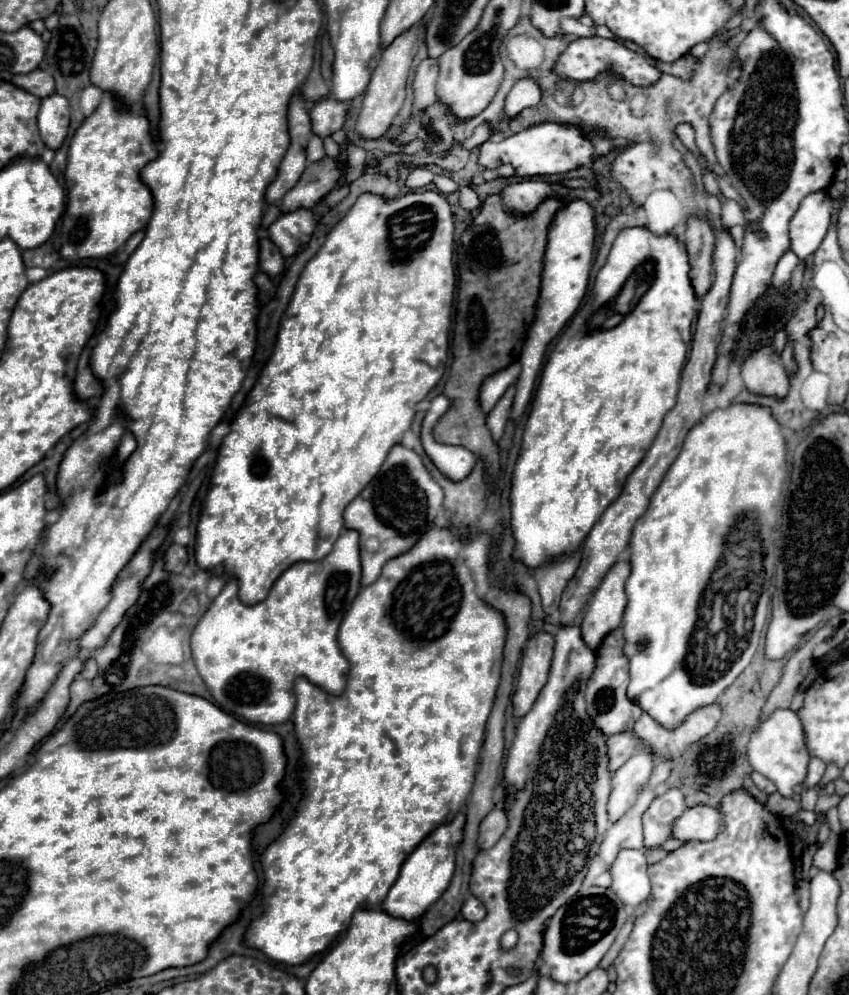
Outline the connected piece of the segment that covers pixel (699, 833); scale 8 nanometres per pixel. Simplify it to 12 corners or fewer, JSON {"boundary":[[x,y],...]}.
{"boundary":[[688,807],[672,823],[680,841],[712,841],[722,829],[720,811]]}

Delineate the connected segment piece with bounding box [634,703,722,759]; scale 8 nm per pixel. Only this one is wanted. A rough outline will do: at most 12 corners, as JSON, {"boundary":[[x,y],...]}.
{"boundary":[[712,703],[664,729],[648,713],[634,725],[660,757],[678,759],[722,717]]}

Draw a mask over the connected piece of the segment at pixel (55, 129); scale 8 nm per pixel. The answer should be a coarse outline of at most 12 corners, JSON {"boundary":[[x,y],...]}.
{"boundary":[[44,97],[38,129],[50,149],[58,149],[70,125],[68,99]]}

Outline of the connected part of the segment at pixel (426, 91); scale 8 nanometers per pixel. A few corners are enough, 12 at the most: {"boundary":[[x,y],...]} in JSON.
{"boundary":[[426,57],[414,79],[414,107],[436,101],[438,59]]}

